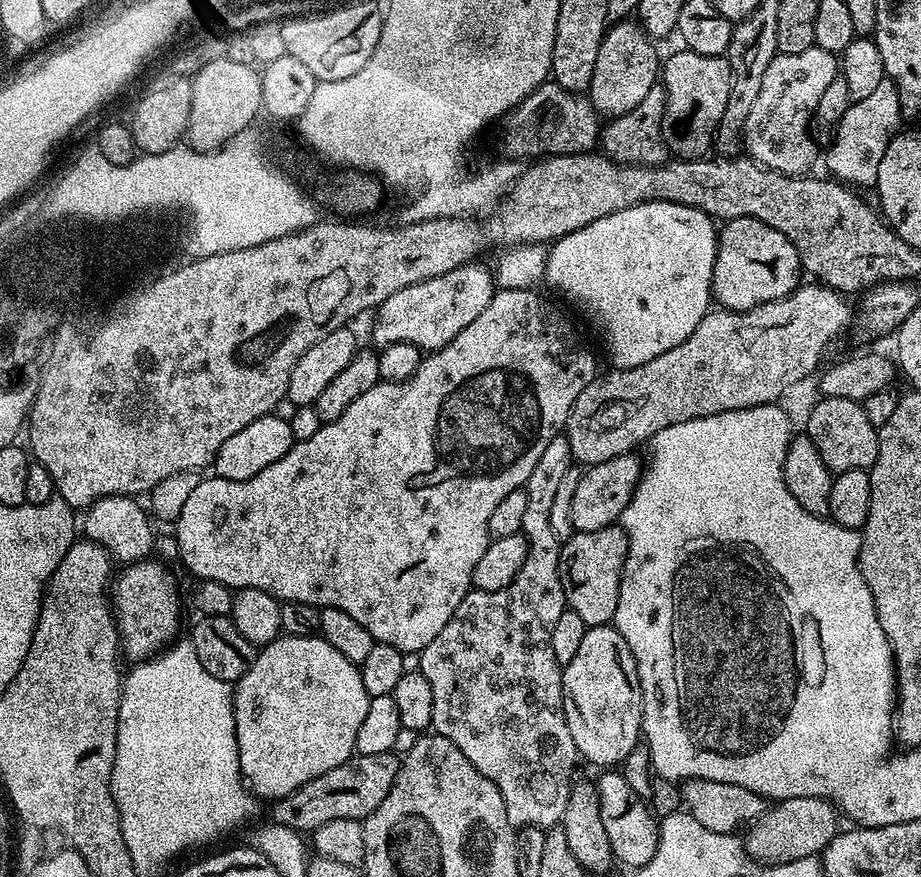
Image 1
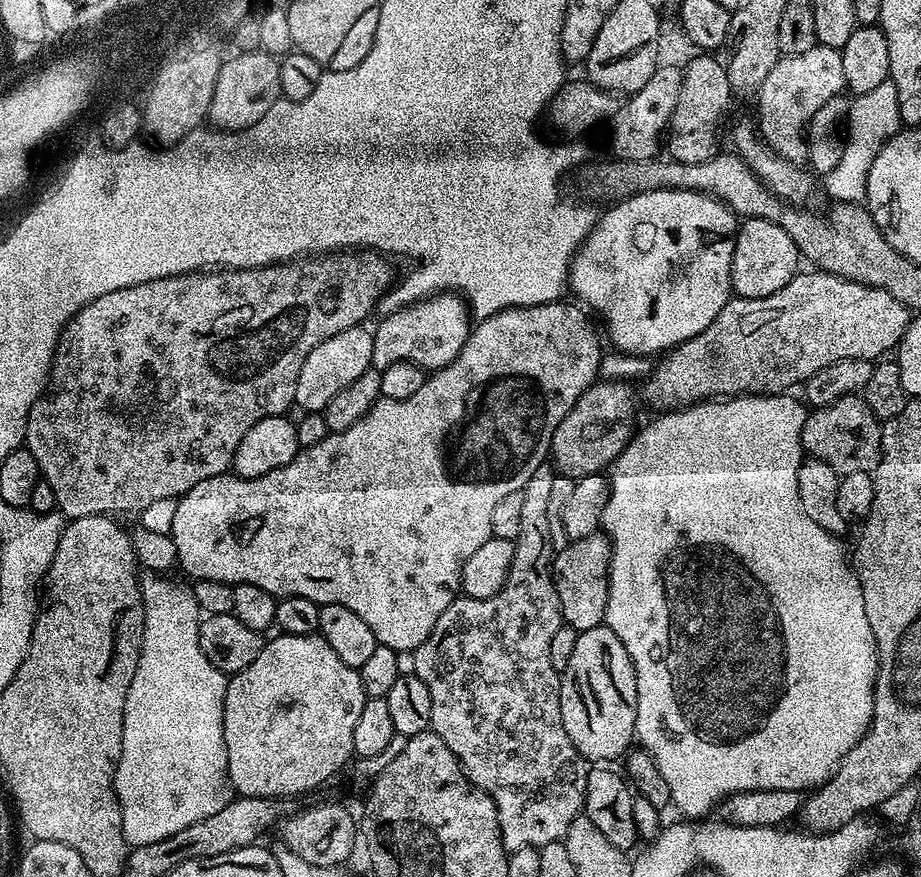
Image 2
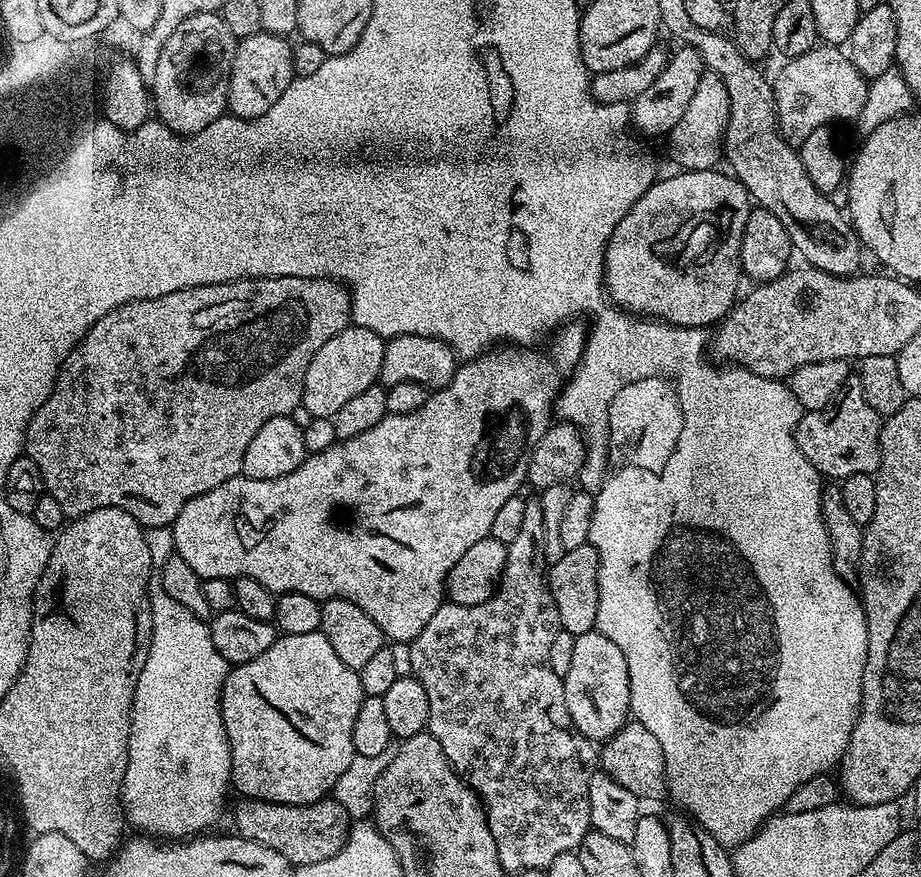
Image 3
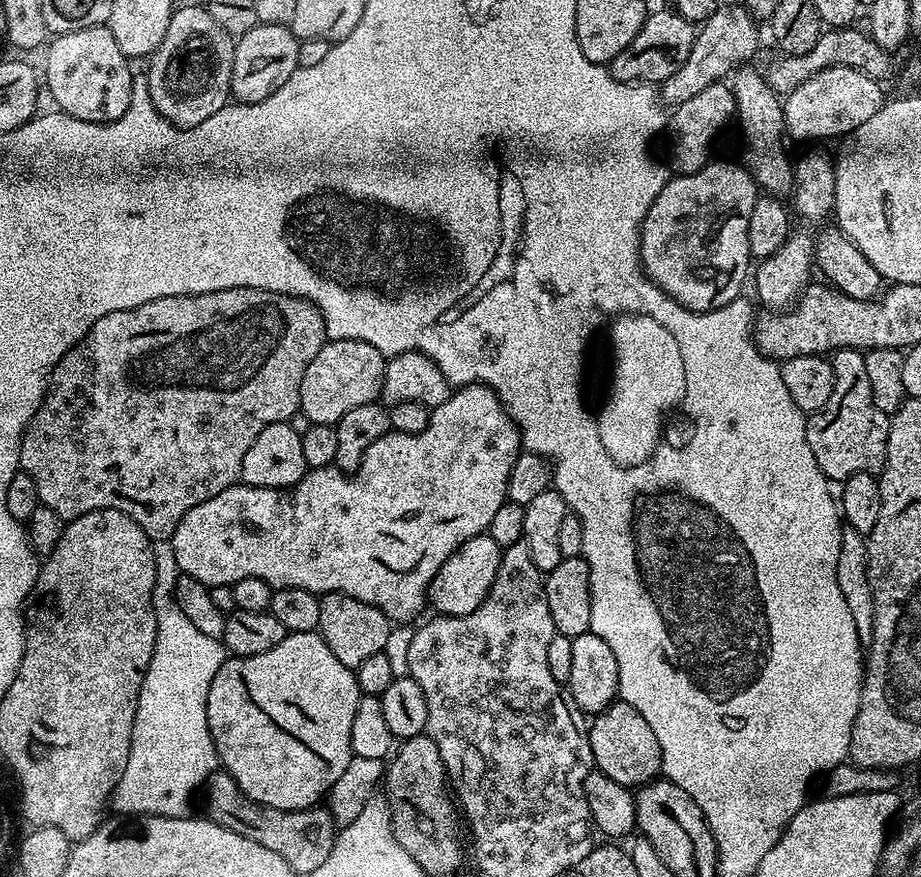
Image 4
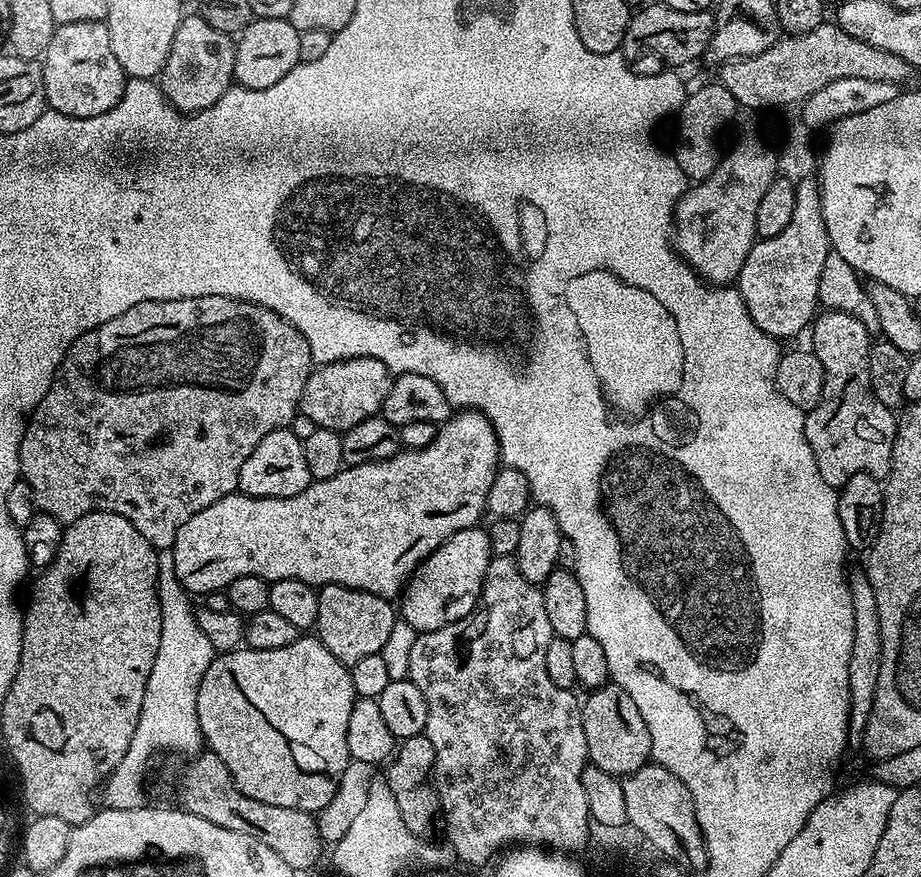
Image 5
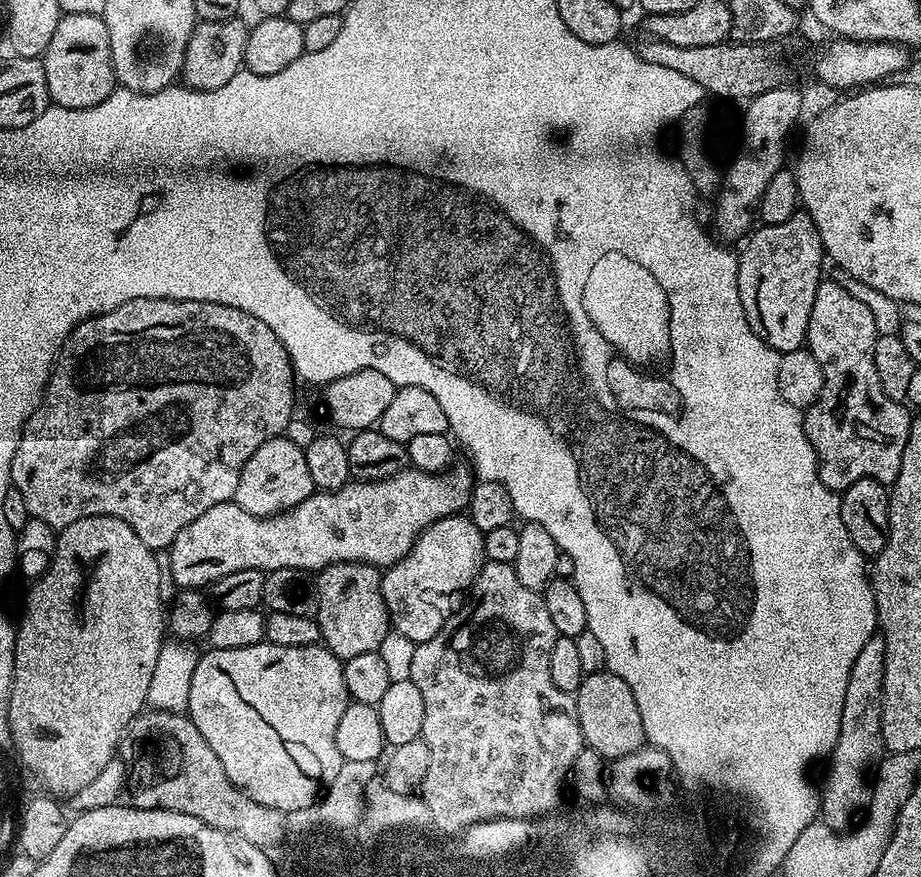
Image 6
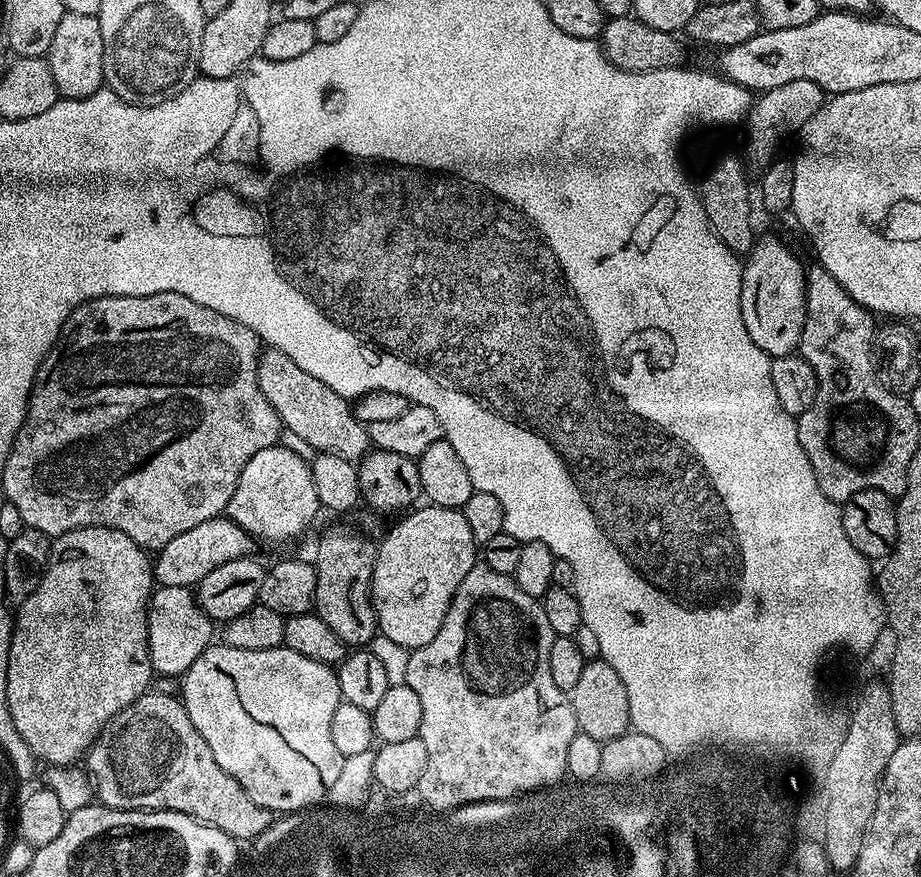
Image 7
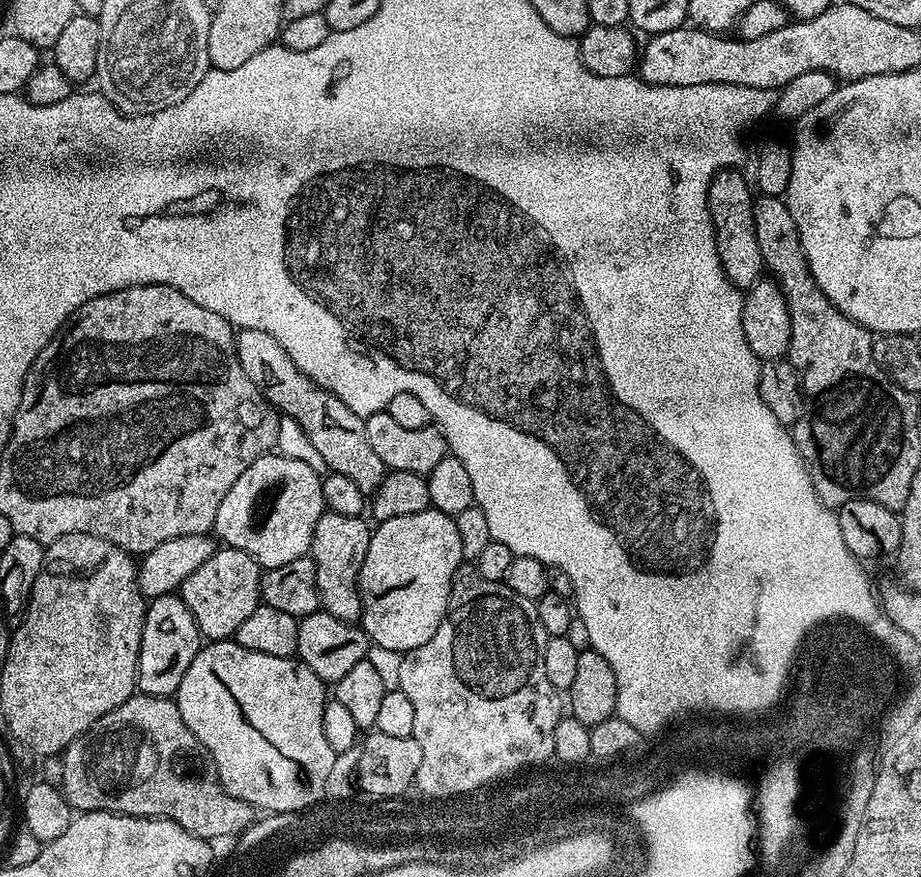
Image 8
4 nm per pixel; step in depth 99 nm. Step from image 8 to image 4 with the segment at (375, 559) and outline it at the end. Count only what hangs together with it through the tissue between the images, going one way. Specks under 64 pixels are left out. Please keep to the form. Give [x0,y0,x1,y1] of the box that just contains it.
[427,534,501,616]

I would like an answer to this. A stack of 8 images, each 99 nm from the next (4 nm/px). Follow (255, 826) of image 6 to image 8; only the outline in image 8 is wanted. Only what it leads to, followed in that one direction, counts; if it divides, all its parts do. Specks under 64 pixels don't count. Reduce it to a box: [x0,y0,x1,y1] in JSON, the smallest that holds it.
[60,694,254,840]

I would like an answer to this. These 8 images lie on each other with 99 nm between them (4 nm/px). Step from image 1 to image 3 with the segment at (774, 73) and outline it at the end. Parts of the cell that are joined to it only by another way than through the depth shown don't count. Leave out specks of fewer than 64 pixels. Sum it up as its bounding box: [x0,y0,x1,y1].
[772,46,869,146]

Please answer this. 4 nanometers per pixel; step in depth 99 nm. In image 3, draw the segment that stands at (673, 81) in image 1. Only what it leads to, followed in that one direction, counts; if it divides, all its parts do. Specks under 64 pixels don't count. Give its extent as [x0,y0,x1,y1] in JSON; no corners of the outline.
[666,71,730,172]

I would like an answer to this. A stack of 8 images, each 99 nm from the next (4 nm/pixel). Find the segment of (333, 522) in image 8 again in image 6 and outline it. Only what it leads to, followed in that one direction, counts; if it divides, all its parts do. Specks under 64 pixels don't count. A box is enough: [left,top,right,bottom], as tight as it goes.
[314,564,390,662]

